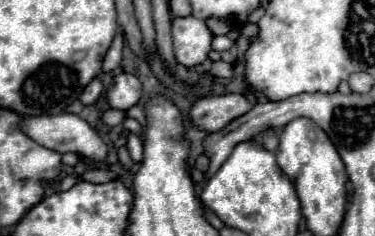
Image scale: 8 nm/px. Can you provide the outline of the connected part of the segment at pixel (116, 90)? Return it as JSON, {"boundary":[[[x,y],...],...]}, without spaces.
{"boundary":[[[119,73],[113,79],[113,87],[107,91],[107,101],[113,109],[127,111],[141,99],[141,83],[131,73]]]}

